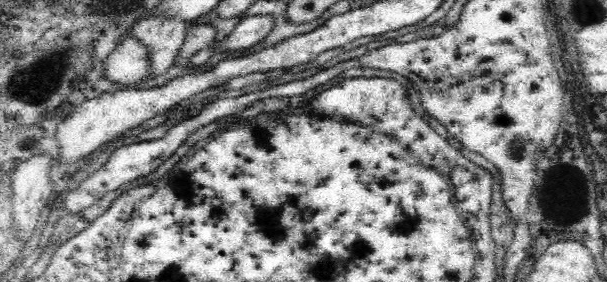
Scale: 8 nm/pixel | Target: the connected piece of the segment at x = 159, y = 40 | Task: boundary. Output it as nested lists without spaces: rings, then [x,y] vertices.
[[[141,17],[134,24],[133,36],[139,43],[146,44],[151,72],[145,76],[161,76],[174,65],[174,59],[183,47],[187,30],[193,26],[191,22],[179,17]]]

